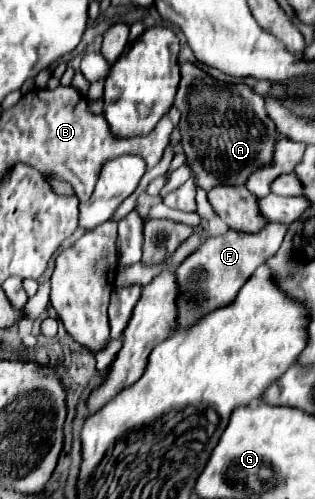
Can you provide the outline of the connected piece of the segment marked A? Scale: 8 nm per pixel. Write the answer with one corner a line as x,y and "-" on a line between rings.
192,62
180,64
180,86
176,92
174,106
182,112
180,118
180,136
182,136
182,148
186,154
186,164
190,166
196,186
204,188
206,192
216,186
242,186
246,184
248,176
256,170
264,168
272,162
274,146
278,140
276,124
268,122
268,114
264,110
264,98
256,94
248,84
224,84
214,78
210,78
206,72
202,72

